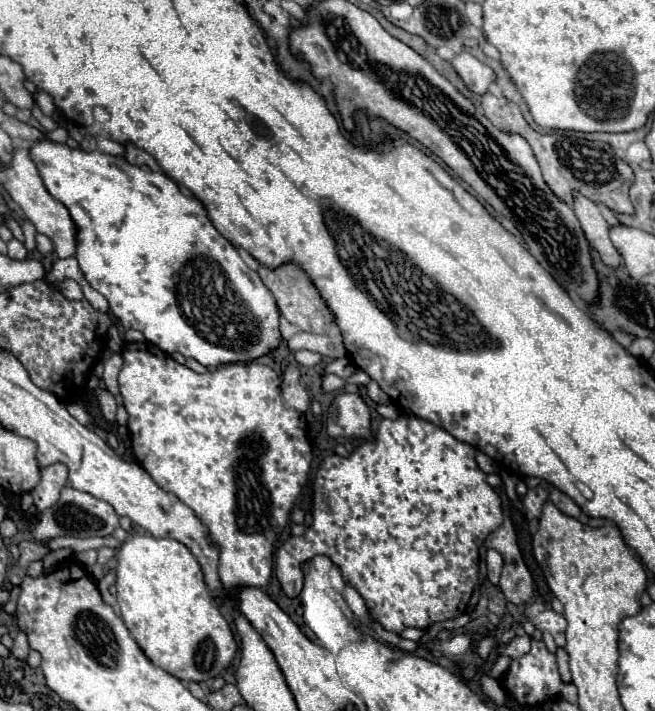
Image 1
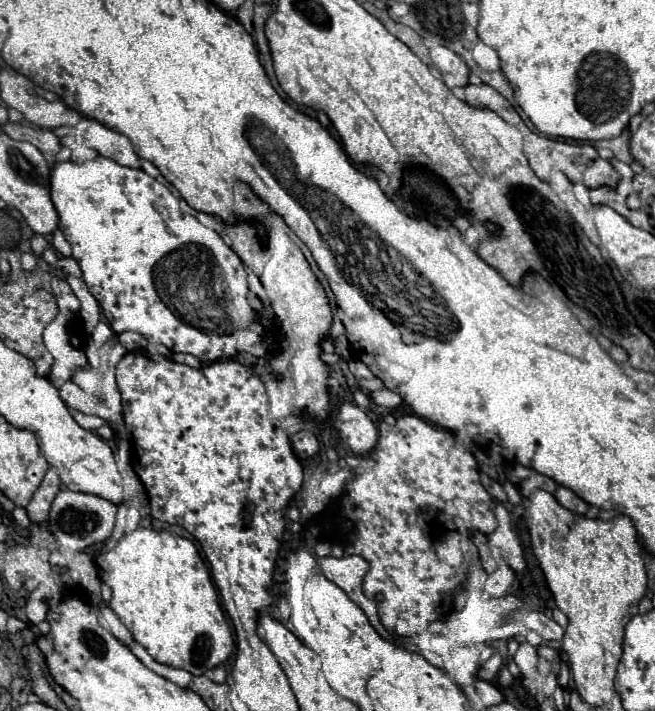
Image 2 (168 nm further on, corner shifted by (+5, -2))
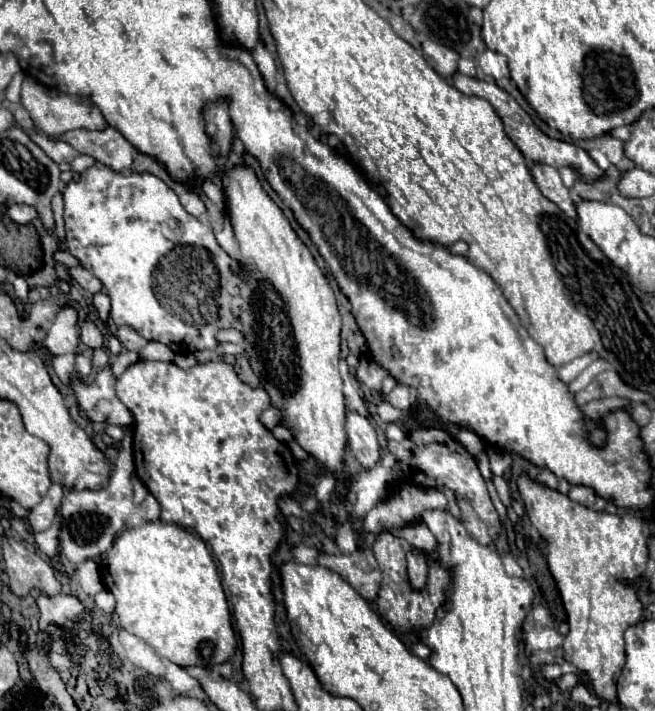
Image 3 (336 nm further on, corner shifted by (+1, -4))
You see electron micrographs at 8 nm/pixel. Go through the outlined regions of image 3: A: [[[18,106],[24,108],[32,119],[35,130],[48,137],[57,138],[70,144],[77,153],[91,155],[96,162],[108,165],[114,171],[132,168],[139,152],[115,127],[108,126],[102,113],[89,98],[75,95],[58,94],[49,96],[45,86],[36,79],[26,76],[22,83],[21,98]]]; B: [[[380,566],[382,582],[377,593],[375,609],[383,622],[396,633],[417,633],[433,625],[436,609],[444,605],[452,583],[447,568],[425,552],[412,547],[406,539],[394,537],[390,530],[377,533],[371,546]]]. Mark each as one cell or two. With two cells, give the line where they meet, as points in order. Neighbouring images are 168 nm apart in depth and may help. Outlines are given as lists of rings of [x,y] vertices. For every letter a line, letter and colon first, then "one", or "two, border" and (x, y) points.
A: two, border (107, 126), (99, 129), (74, 128), (56, 137)
B: two, border (415, 548), (406, 555), (407, 575), (415, 588), (420, 588), (425, 582), (427, 555)

